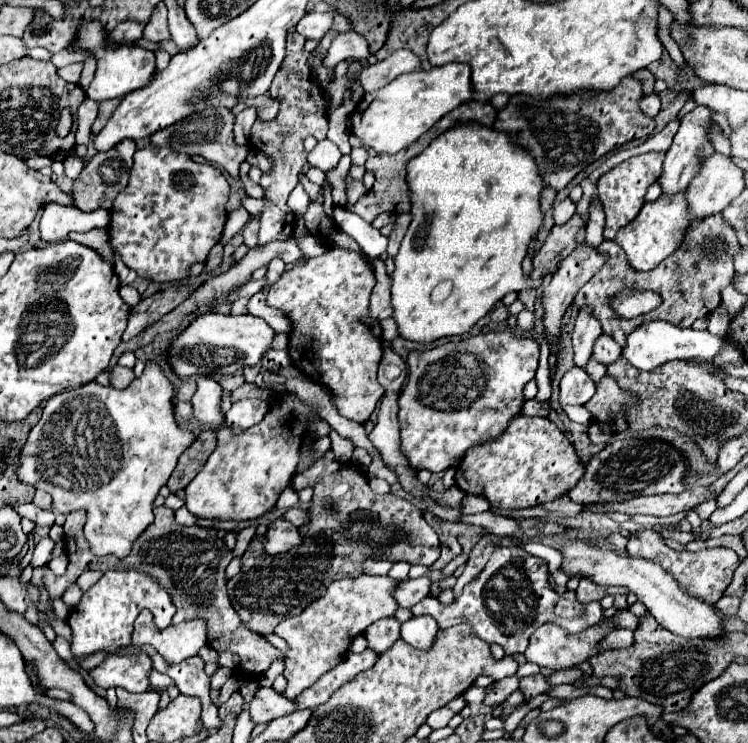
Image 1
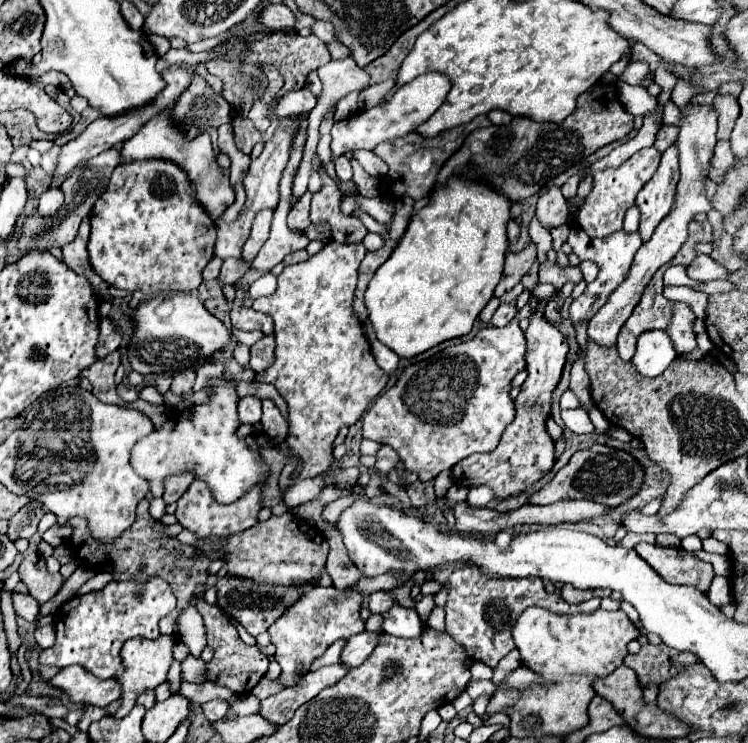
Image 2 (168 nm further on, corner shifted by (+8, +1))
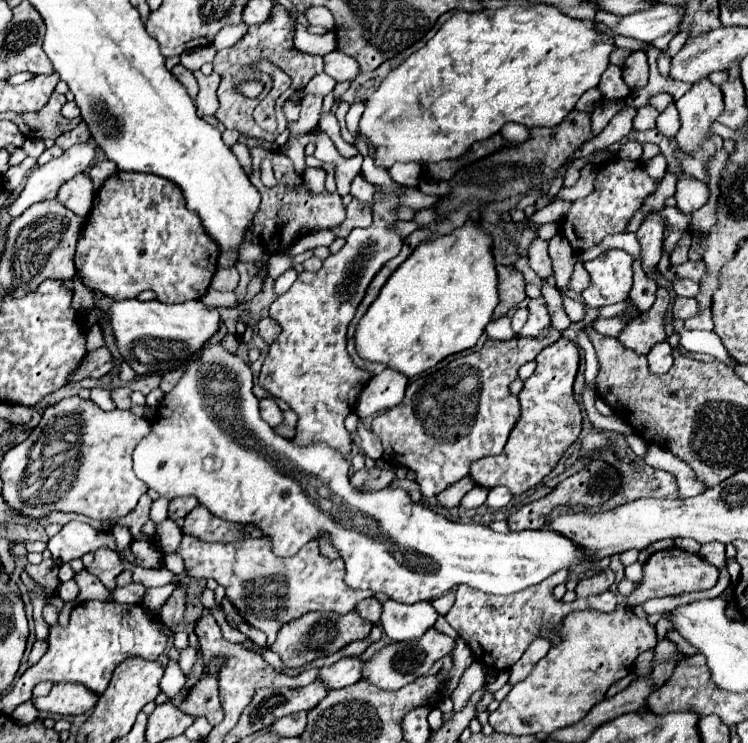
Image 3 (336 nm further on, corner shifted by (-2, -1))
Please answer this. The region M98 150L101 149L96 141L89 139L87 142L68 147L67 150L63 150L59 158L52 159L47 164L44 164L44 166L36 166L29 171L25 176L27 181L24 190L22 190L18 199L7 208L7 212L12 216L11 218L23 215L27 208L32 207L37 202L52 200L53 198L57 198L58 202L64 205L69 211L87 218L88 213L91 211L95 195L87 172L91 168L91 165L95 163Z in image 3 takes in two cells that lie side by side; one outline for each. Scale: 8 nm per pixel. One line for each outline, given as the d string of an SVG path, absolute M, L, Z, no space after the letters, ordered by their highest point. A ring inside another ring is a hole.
M89 139L87 142L74 144L72 147L68 147L67 150L63 150L59 158L52 159L50 162L47 162L47 164L44 164L44 166L36 166L29 171L25 176L27 181L24 190L22 190L18 199L7 208L7 212L12 216L11 218L23 215L27 208L32 207L32 205L37 202L44 202L45 200L57 198L60 187L68 182L68 180L71 180L76 175L88 172L91 165L95 163L98 150L101 149L96 141L94 141L94 139Z
M83 173L74 176L60 187L57 200L69 211L87 218L93 205L94 195L88 173Z

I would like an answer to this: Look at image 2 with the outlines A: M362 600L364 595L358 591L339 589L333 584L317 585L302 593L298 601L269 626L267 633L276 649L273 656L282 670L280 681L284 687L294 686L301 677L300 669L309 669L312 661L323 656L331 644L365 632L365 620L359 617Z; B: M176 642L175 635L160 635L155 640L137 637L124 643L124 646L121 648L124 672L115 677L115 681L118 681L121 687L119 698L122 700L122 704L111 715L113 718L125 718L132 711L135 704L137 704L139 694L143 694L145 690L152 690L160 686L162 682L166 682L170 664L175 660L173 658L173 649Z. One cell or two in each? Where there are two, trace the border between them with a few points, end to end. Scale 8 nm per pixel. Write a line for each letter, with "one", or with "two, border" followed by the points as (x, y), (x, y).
A: one
B: one

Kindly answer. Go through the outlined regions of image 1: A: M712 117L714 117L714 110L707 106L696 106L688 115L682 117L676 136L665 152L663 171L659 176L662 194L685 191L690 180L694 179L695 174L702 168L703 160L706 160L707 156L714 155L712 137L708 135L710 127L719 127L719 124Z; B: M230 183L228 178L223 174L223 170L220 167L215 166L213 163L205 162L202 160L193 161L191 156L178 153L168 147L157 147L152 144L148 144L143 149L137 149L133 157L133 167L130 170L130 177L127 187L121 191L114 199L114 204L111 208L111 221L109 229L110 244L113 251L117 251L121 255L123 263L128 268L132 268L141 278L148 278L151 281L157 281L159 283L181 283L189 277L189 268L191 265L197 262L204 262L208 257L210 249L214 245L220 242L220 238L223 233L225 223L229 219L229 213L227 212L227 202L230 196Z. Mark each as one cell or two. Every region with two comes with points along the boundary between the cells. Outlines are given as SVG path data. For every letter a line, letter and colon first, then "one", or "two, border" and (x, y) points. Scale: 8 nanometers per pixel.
A: one
B: one

